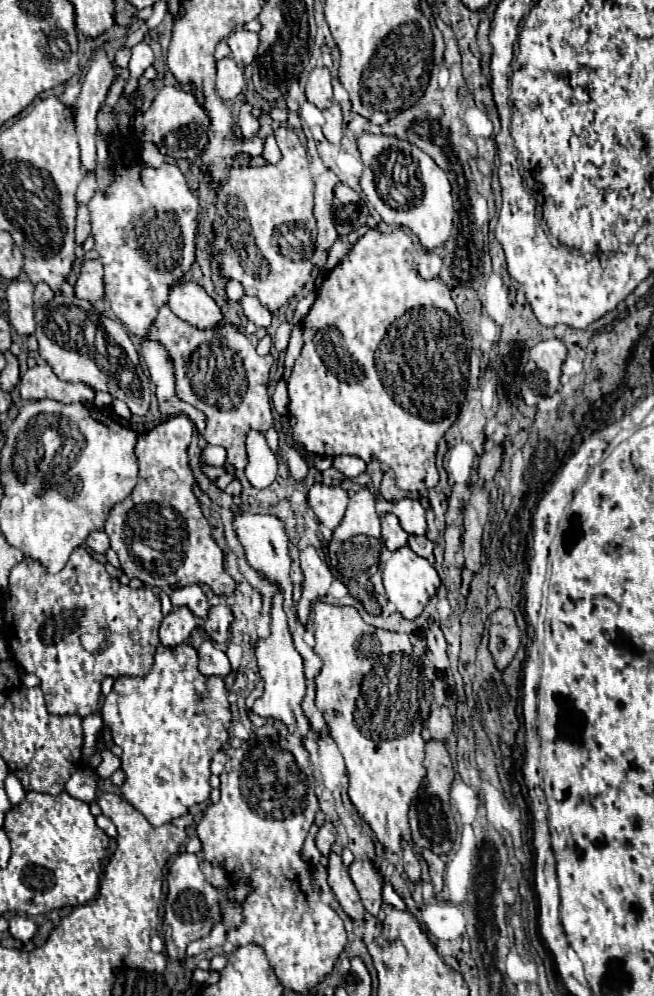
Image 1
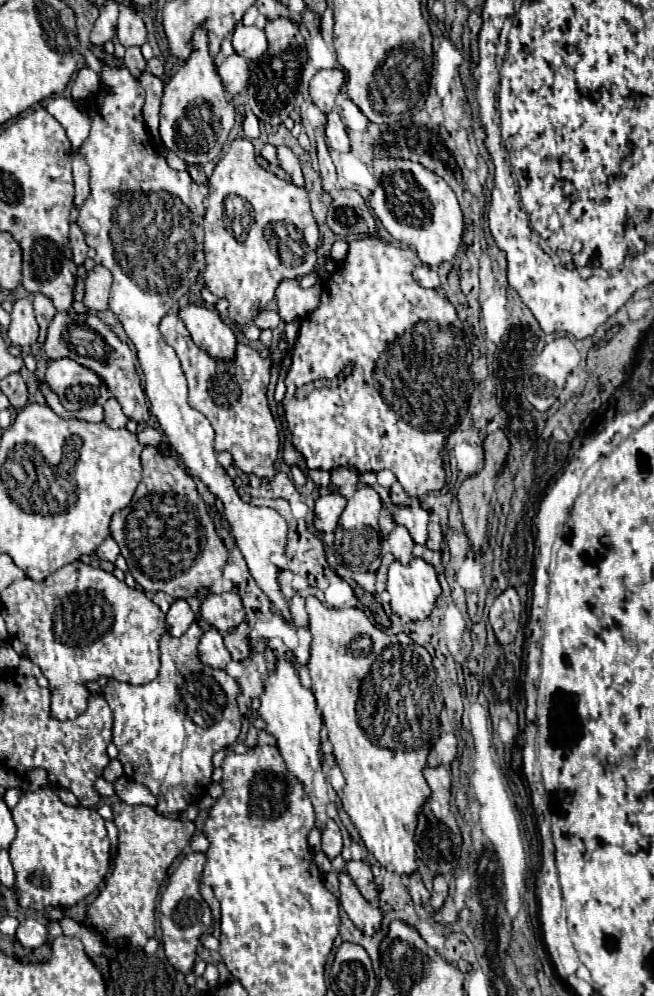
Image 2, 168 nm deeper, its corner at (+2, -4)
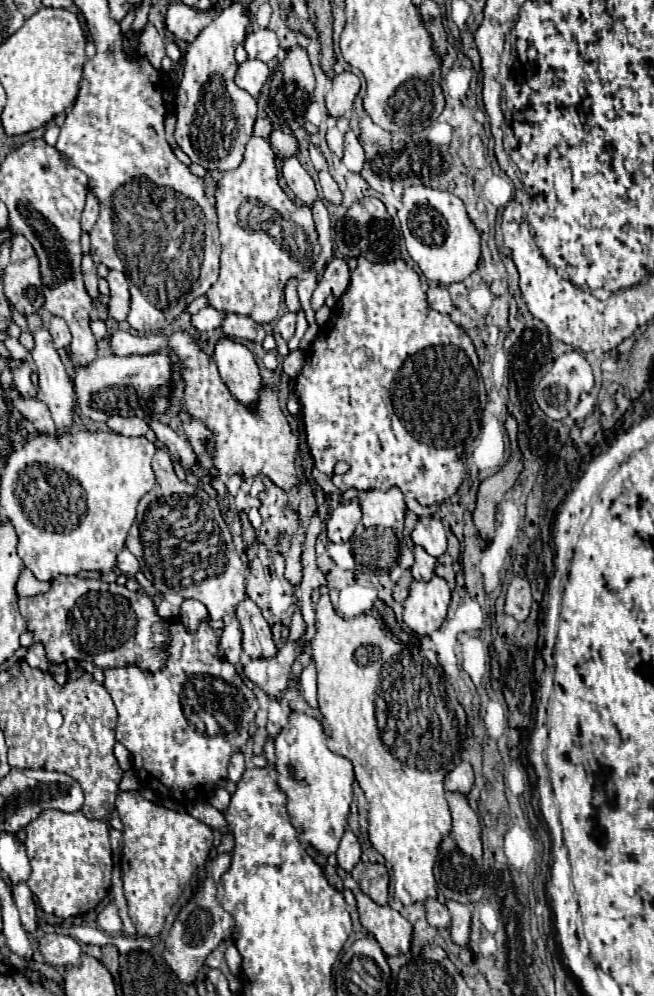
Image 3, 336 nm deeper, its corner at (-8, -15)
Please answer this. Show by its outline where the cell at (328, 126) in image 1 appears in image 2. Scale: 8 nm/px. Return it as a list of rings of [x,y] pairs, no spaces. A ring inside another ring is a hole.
[[[336,111],[328,113],[328,125],[326,125],[326,137],[328,137],[328,147],[340,153],[346,153],[350,149],[350,139],[346,135],[346,127]]]

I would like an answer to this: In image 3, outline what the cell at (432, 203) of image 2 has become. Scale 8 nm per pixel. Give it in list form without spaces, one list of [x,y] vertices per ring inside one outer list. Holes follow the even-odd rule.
[[[408,186],[402,194],[402,208],[398,210],[402,236],[412,260],[420,266],[424,276],[436,284],[452,284],[468,278],[480,258],[480,232],[466,214],[464,202],[444,190]]]

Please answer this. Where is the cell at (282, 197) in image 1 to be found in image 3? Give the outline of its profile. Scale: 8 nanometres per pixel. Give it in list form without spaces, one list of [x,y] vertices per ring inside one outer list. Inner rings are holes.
[[[260,136],[248,140],[242,164],[218,182],[216,210],[222,254],[218,282],[206,292],[210,306],[248,316],[256,324],[272,322],[278,316],[286,282],[310,270],[322,248],[310,208],[296,206],[280,188],[268,140]]]

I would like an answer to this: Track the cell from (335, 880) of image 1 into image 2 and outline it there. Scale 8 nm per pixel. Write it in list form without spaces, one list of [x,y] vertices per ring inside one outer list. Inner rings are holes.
[[[340,873],[340,905],[348,913],[348,917],[354,921],[354,925],[364,933],[364,935],[374,935],[380,929],[384,911],[380,907],[374,907],[370,901],[362,897],[354,881],[350,879],[348,873]]]

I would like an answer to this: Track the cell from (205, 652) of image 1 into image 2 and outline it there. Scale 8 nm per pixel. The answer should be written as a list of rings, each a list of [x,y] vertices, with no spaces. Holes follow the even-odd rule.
[[[208,629],[198,645],[198,653],[200,659],[206,665],[212,665],[214,669],[224,669],[230,663],[230,653],[224,647],[224,639],[222,633],[218,629]]]

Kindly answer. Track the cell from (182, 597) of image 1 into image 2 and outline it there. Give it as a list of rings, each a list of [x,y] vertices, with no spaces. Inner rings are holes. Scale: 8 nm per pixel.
[[[236,591],[208,595],[202,601],[202,619],[220,633],[232,633],[238,625],[246,623],[246,611],[240,595]]]

